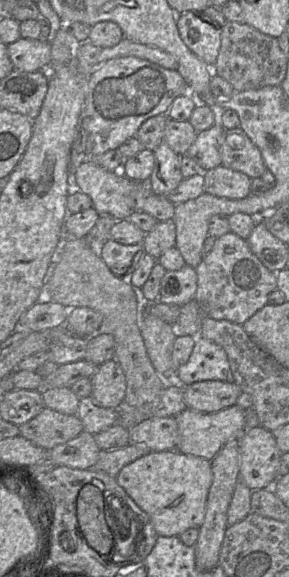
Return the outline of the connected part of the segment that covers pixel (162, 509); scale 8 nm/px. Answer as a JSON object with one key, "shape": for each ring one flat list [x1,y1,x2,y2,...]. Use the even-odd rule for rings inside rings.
{"shape":[[176,449,149,452,122,468,116,477,118,484,149,516,159,536,180,536,190,528,199,528,205,518,208,492,212,484,210,461,179,452]]}

